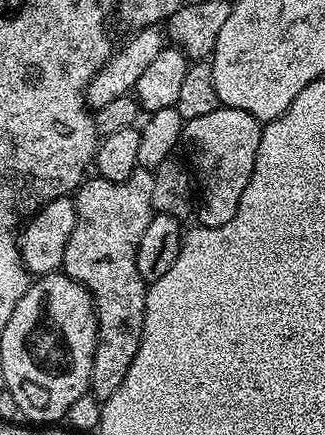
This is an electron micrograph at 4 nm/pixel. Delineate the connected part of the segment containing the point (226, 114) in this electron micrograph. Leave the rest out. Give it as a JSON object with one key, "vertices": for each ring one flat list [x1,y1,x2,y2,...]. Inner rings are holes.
{"vertices":[[221,106,205,116,198,116,186,121,183,126,183,150,189,153,188,165,199,183,199,194,205,197,205,206,198,205,195,210,196,221,207,228,223,228,227,220,235,216,235,212,241,206,243,200,243,188,253,175,255,168,255,156,259,152,259,140,261,139,262,123,255,116,251,116,242,110,233,110,230,106]]}

